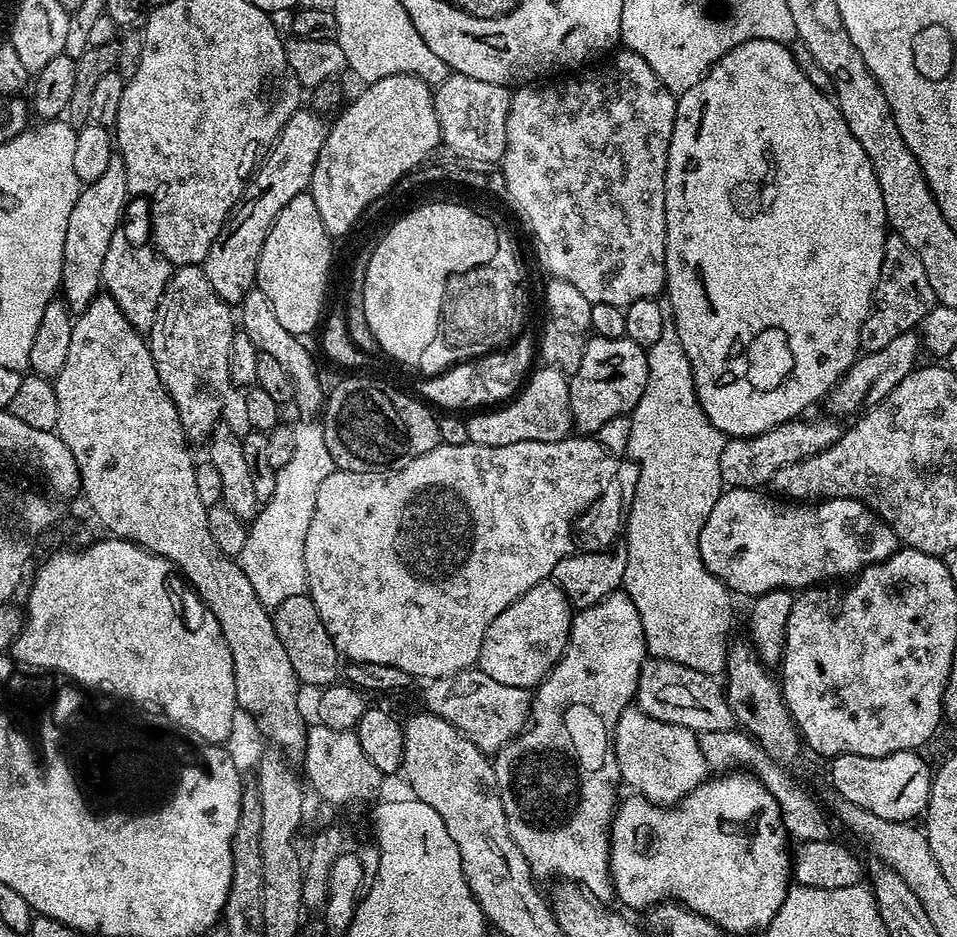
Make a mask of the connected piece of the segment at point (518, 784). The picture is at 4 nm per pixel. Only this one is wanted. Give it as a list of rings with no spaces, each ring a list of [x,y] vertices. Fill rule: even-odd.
[[[617,590],[609,594],[606,598],[602,598],[602,602],[598,602],[589,608],[579,609],[572,617],[572,625],[570,626],[570,634],[568,641],[564,647],[564,652],[560,655],[560,660],[547,676],[540,681],[532,696],[532,711],[530,713],[530,723],[519,736],[516,736],[505,748],[495,753],[492,760],[492,769],[496,775],[496,785],[500,791],[502,798],[502,810],[506,810],[506,826],[510,826],[510,838],[514,838],[518,850],[522,850],[522,854],[526,858],[526,862],[530,866],[533,876],[537,881],[544,882],[548,875],[560,876],[556,878],[567,877],[571,883],[581,887],[589,896],[601,901],[611,901],[614,896],[612,886],[612,871],[610,870],[610,846],[608,845],[608,834],[612,827],[612,818],[616,814],[618,807],[618,795],[616,791],[622,788],[620,779],[620,769],[615,767],[616,750],[614,741],[616,739],[616,723],[622,714],[624,708],[629,707],[636,700],[636,687],[639,684],[639,672],[643,668],[644,661],[649,658],[648,647],[646,646],[646,638],[642,630],[642,618],[638,618],[638,606],[634,606],[634,602],[628,597],[627,592]],[[568,752],[576,759],[576,764],[580,767],[580,801],[576,804],[576,813],[569,818],[568,812]],[[524,796],[532,805],[528,808],[528,816],[532,820],[524,817]]]

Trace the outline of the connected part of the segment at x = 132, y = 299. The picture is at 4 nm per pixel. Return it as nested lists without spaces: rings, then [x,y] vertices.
[[[121,230],[110,238],[110,250],[106,250],[106,262],[102,262],[102,278],[100,279],[103,291],[114,302],[130,322],[130,326],[141,330],[151,328],[158,302],[162,302],[162,294],[172,277],[174,266],[155,247],[135,248],[128,241],[127,231]]]

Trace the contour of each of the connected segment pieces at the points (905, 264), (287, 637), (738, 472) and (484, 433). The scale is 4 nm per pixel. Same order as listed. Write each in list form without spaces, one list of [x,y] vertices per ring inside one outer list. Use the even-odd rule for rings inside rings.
[[[889,234],[882,254],[882,270],[878,278],[876,295],[872,298],[872,308],[868,311],[866,322],[860,331],[860,346],[864,352],[877,352],[882,346],[890,346],[898,334],[913,331],[923,325],[938,301],[926,278],[926,269],[922,267],[922,258],[902,238]]]
[[[305,594],[286,598],[272,612],[272,621],[274,630],[278,634],[278,642],[286,646],[286,654],[290,657],[290,666],[294,666],[294,674],[301,685],[308,686],[313,684],[316,690],[319,690],[329,684],[337,683],[338,676],[336,671],[342,665],[342,657],[336,651],[334,642],[328,637],[326,626],[314,606],[312,597]]]
[[[797,418],[788,420],[776,428],[771,428],[769,432],[763,432],[757,436],[737,436],[728,438],[724,441],[722,450],[722,462],[720,463],[720,479],[729,489],[731,488],[750,488],[763,489],[771,485],[774,474],[782,470],[782,466],[790,466],[799,460],[810,458],[822,450],[826,450],[834,442],[838,442],[842,431],[842,424],[839,419],[827,418],[828,420],[804,420],[808,418]]]
[[[540,366],[503,406],[480,410],[467,417],[469,441],[478,446],[510,446],[510,442],[554,442],[563,440],[573,429],[570,410],[569,377],[557,368]]]

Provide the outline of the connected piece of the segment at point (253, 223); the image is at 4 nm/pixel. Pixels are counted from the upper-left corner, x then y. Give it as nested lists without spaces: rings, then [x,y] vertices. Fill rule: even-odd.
[[[301,106],[294,114],[290,114],[286,126],[282,126],[278,138],[269,148],[268,155],[260,161],[256,171],[252,174],[252,179],[244,187],[244,194],[240,197],[240,201],[229,212],[228,221],[224,223],[224,229],[218,234],[214,246],[210,246],[210,254],[204,260],[202,267],[210,286],[214,286],[214,294],[218,294],[218,298],[222,298],[229,306],[239,305],[245,294],[252,291],[256,283],[258,258],[266,242],[266,234],[270,234],[270,226],[274,218],[278,218],[282,206],[286,206],[290,198],[309,191],[314,166],[318,162],[318,154],[328,137],[329,127],[329,121],[321,113],[313,111],[308,106]]]

